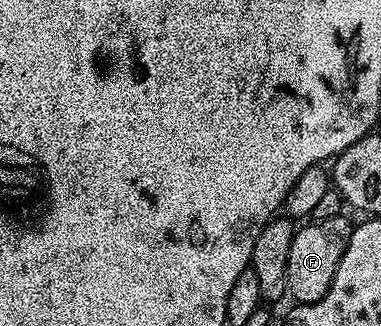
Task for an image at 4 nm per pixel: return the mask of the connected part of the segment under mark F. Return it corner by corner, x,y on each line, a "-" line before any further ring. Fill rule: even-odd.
342,213
329,220
308,221
296,229
287,265
287,288
296,303
316,302
329,292
329,284
333,284
333,276
337,276
337,264
341,264
341,256
345,256
352,229
353,222

